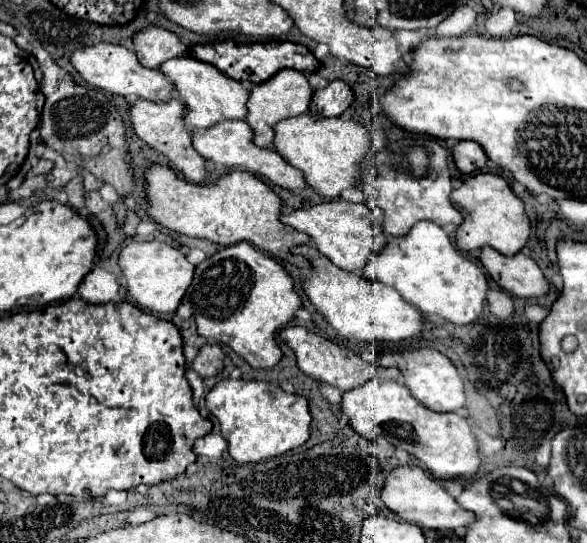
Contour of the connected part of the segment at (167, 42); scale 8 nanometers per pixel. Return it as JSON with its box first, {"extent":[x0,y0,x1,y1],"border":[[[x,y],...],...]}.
{"extent":[132,26,188,68],"border":[[[146,26],[138,30],[132,36],[132,46],[140,64],[146,68],[158,68],[170,58],[188,54],[188,46],[182,44],[174,32],[160,26]]]}

